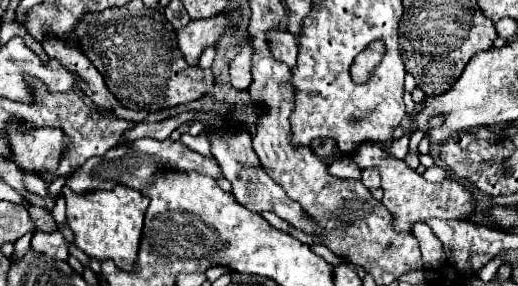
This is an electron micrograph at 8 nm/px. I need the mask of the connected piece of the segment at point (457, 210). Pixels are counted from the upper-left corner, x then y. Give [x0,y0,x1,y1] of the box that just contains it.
[355,143,475,233]

